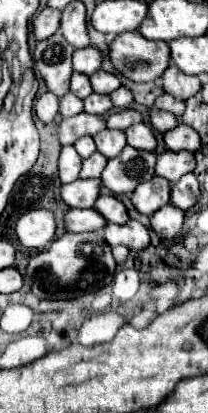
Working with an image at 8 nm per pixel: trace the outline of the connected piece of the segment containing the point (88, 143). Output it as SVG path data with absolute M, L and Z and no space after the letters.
M84 135L84 137L80 137L80 139L74 143L74 149L86 159L86 157L90 157L90 155L96 151L96 143L94 143L94 139L92 139L90 135Z

